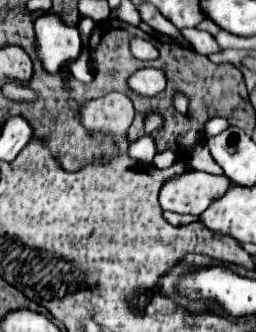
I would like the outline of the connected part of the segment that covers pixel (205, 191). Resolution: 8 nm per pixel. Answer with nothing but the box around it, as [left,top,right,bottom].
[160,170,230,216]

